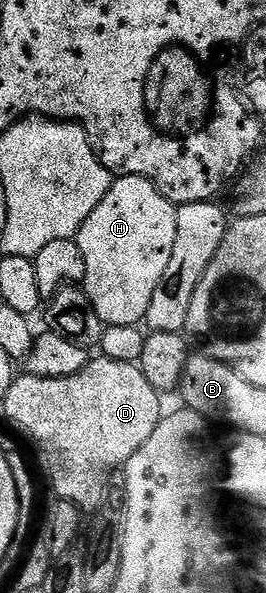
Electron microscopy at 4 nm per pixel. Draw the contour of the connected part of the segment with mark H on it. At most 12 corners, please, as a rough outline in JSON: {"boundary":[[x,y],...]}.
{"boundary":[[123,175],[79,229],[84,290],[136,327],[176,245],[178,207]]}

